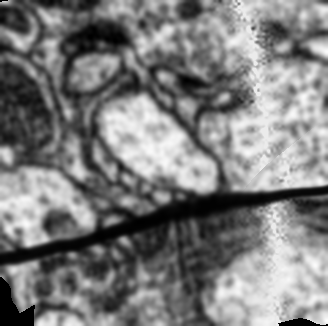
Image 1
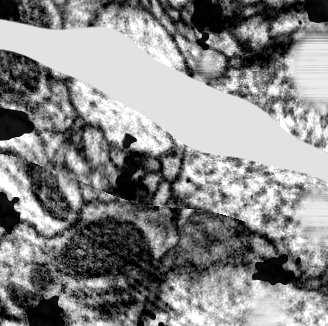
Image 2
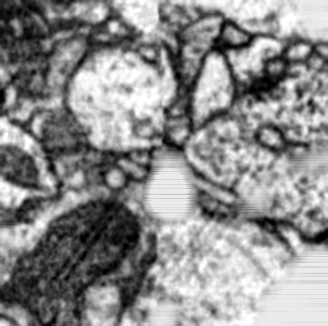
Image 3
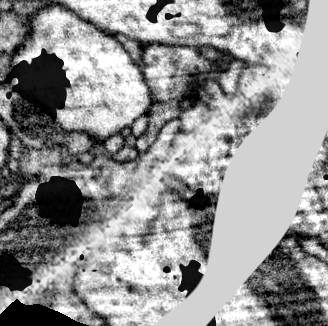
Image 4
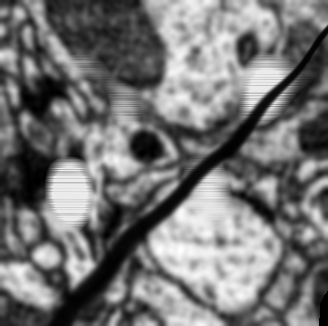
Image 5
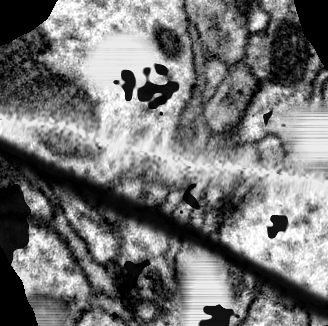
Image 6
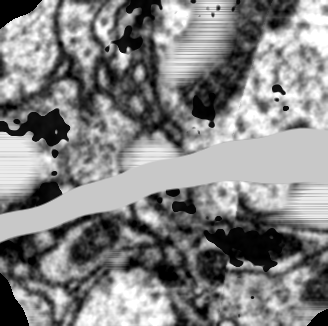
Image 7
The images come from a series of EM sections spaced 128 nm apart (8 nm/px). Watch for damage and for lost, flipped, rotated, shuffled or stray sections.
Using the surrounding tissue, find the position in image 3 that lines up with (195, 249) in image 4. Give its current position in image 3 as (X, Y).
(211, 249)

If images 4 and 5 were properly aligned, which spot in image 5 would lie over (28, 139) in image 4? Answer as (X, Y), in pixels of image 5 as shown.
(265, 185)

